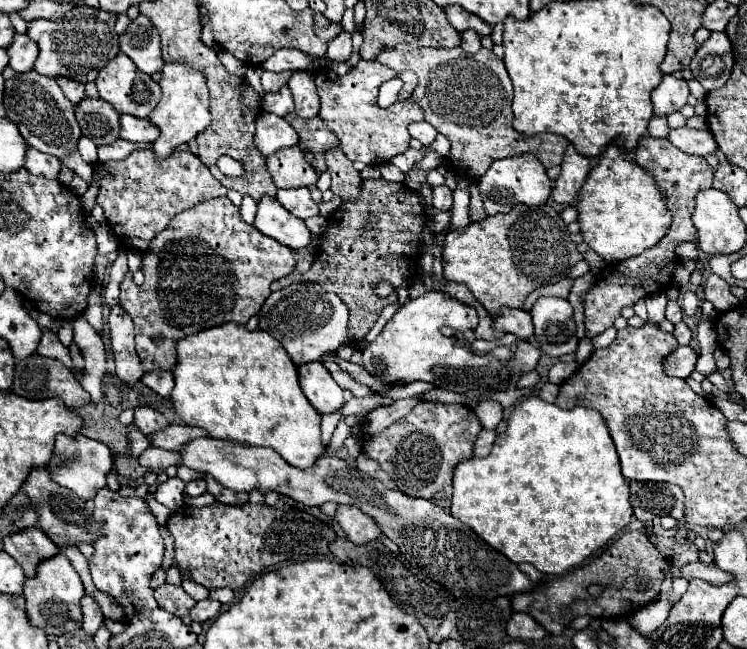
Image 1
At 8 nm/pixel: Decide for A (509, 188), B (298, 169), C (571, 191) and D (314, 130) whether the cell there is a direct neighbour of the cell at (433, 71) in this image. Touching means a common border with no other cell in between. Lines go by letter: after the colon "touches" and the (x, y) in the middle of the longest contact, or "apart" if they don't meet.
A: touches (515, 156)
B: apart
C: touches (563, 154)
D: apart

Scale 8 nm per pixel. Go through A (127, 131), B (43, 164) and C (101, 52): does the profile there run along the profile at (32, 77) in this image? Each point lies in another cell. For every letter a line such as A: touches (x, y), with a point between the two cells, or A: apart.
A: apart
B: touches (42, 151)
C: touches (43, 74)

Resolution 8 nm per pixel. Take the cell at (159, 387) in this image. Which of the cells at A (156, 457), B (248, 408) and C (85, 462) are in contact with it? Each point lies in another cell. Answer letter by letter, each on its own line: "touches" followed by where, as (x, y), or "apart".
A: apart
B: touches (173, 384)
C: apart

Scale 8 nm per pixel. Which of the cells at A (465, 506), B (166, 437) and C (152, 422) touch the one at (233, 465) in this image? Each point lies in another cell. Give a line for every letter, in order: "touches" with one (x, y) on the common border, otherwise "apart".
A: touches (482, 538)
B: touches (193, 440)
C: apart

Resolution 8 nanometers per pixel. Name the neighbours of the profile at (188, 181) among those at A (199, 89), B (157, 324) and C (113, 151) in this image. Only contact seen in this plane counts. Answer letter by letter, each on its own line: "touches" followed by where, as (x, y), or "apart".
A: touches (162, 159)
B: touches (178, 214)
C: touches (124, 157)

